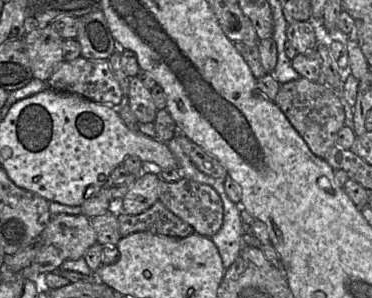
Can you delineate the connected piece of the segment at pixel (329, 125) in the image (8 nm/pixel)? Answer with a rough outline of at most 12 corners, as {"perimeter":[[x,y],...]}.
{"perimeter":[[299,77],[274,102],[325,158],[346,126],[340,95]]}

